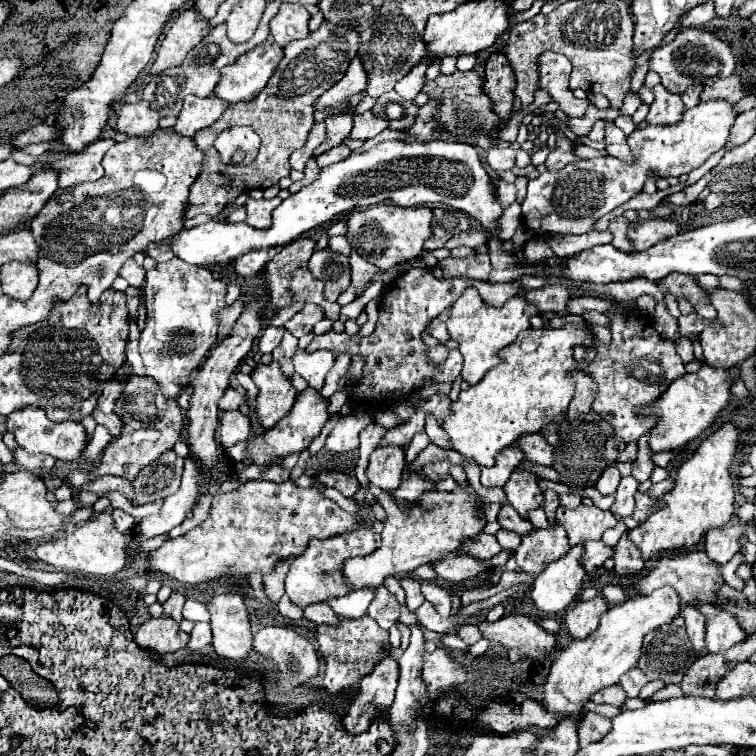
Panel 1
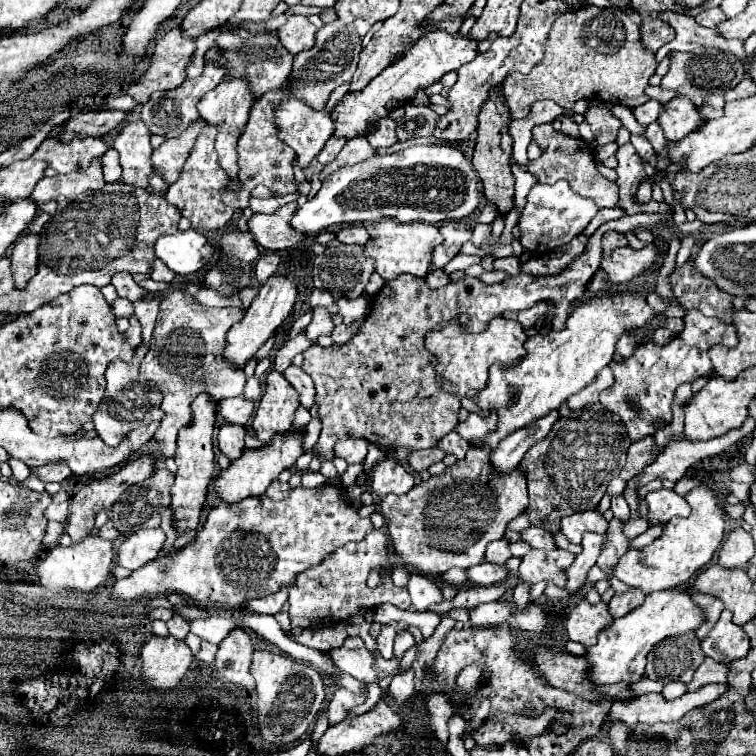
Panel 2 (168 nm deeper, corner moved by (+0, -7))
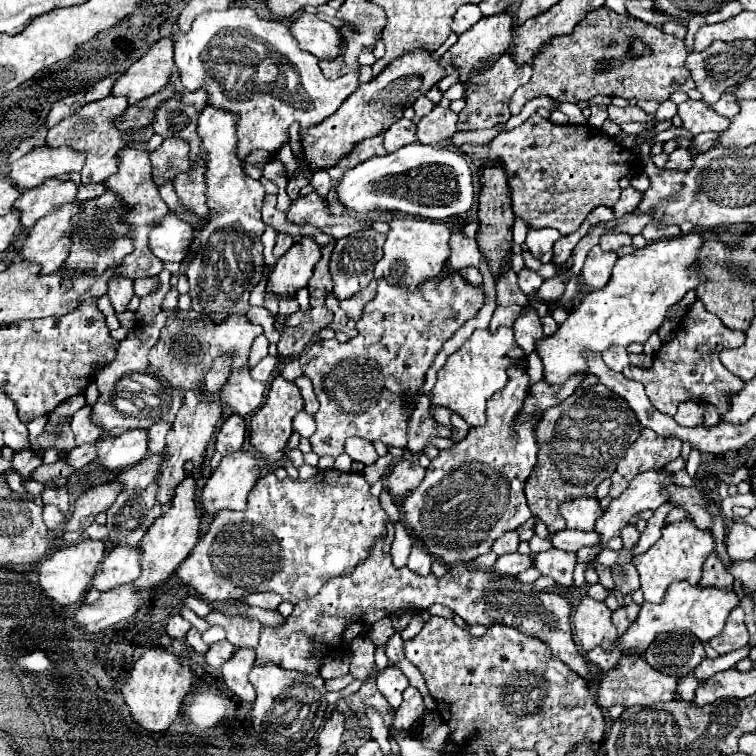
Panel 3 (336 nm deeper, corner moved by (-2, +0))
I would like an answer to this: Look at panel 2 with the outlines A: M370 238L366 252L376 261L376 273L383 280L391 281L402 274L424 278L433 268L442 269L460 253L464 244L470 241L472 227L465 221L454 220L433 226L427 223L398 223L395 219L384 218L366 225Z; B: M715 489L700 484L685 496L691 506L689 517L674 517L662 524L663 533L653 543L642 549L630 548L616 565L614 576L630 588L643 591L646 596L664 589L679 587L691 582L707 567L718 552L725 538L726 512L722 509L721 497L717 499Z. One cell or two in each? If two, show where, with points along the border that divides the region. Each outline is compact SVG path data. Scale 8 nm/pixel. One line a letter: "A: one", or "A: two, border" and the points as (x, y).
A: two, border (439, 225), (439, 232), (443, 241), (432, 251), (431, 265), (433, 267)
B: one

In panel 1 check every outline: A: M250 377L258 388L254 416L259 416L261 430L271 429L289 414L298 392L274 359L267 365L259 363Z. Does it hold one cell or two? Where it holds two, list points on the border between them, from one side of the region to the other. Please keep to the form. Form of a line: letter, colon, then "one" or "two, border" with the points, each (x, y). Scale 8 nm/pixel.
A: one

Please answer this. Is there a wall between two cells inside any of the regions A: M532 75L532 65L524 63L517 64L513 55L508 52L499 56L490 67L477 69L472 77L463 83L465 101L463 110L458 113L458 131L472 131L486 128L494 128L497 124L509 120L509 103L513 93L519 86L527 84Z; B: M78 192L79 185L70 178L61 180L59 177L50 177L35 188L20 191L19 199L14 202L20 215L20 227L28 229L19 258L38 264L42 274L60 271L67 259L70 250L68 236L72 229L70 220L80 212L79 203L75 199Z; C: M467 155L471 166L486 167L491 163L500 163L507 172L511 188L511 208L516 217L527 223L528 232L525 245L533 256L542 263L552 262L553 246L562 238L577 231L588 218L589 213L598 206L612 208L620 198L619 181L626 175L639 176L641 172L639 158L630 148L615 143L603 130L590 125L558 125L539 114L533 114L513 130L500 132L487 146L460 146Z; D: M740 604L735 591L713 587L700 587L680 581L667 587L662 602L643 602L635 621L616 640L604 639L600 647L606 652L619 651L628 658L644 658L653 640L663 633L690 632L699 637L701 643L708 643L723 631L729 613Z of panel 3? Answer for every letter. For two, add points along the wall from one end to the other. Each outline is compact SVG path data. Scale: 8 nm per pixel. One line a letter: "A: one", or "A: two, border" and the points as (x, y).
A: one
B: two, border (75, 201), (62, 204), (54, 211), (40, 217), (28, 229)
C: two, border (528, 227), (554, 227), (561, 235)
D: one

